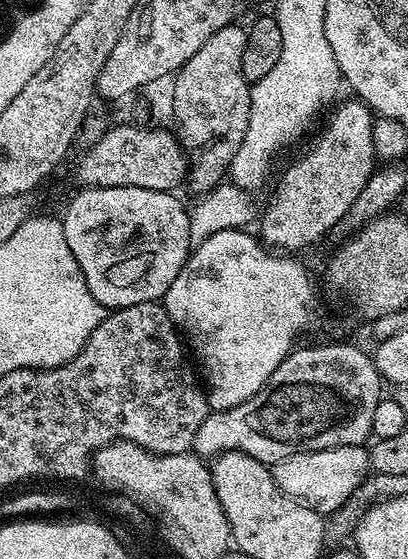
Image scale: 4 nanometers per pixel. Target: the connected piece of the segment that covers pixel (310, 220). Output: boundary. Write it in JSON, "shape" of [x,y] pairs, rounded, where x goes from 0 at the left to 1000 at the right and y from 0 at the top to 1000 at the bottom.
{"shape":[[[855,177],[841,188],[821,186],[789,233],[760,252],[760,261],[703,299],[672,338],[672,354],[652,367],[652,376],[640,376],[637,403],[642,395],[642,417],[637,424],[659,444],[674,449],[730,449],[721,445],[750,445],[770,438],[806,410],[821,411],[846,381],[873,361],[873,352],[890,342],[904,317],[922,304],[922,283],[912,263],[912,227],[922,209],[904,188],[875,177]]]}

